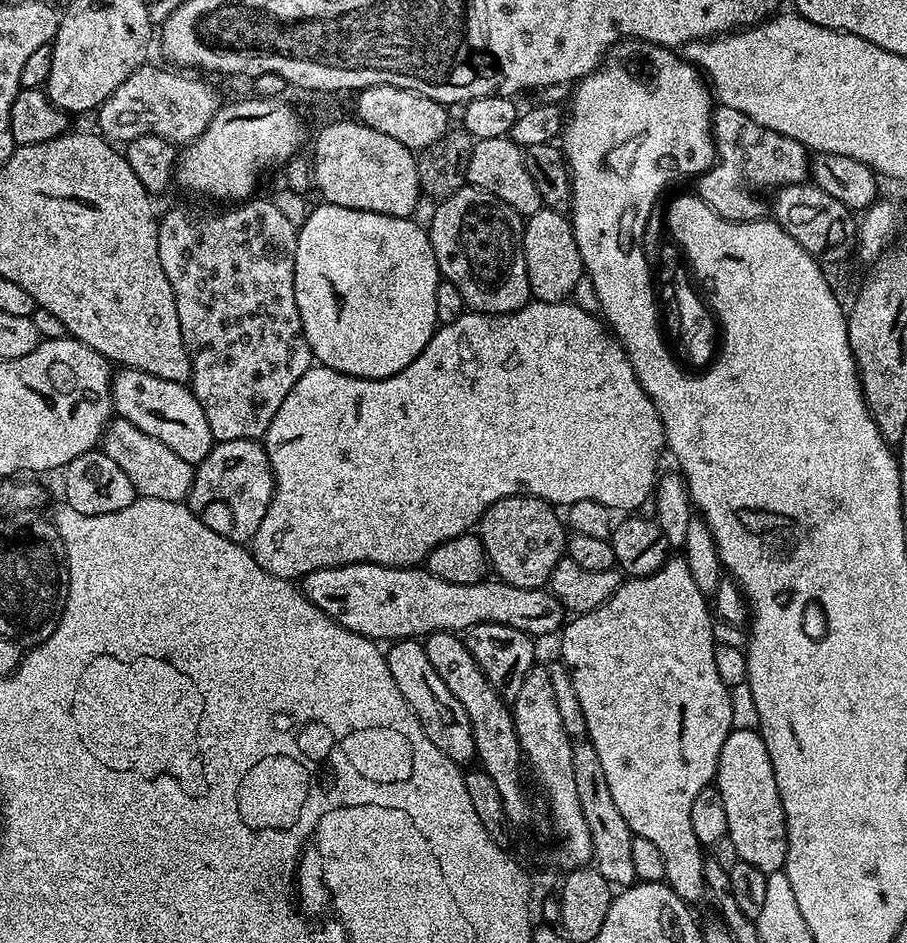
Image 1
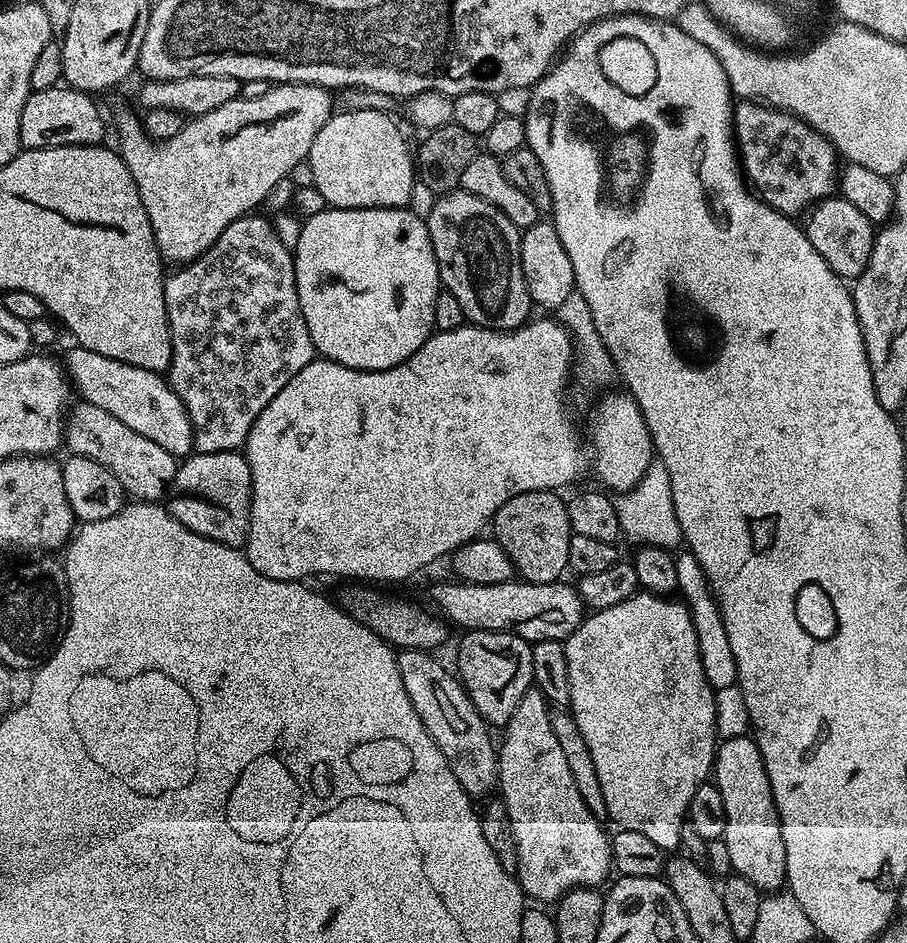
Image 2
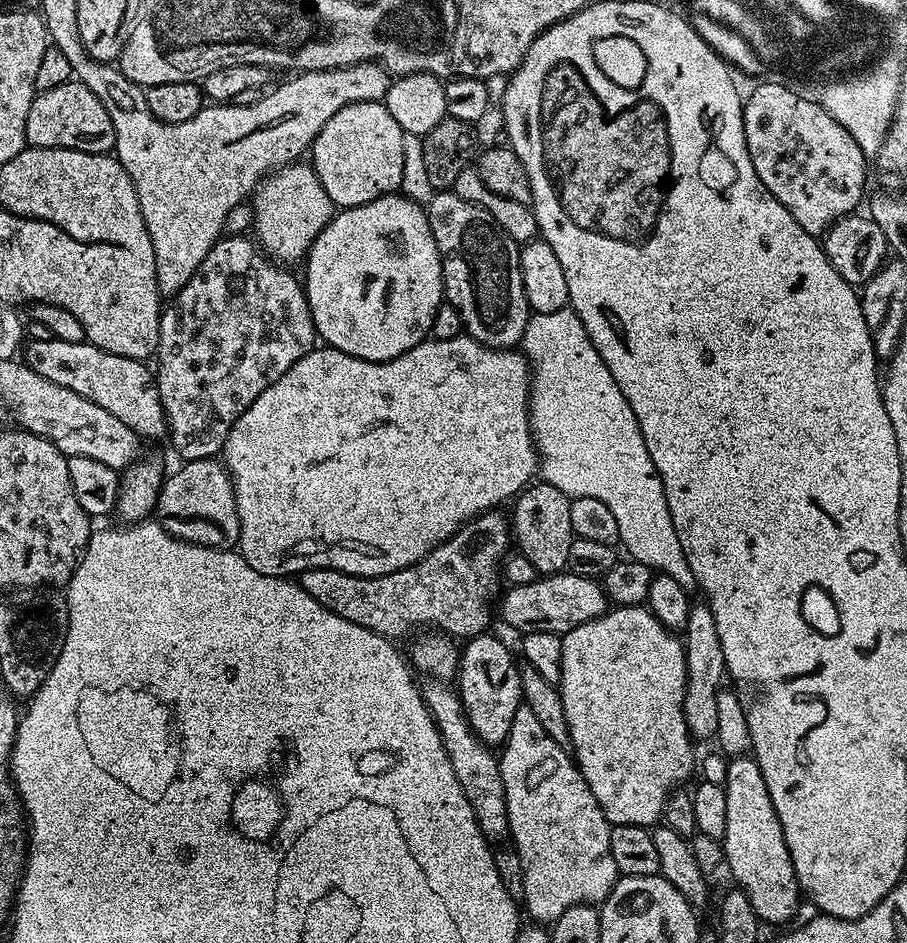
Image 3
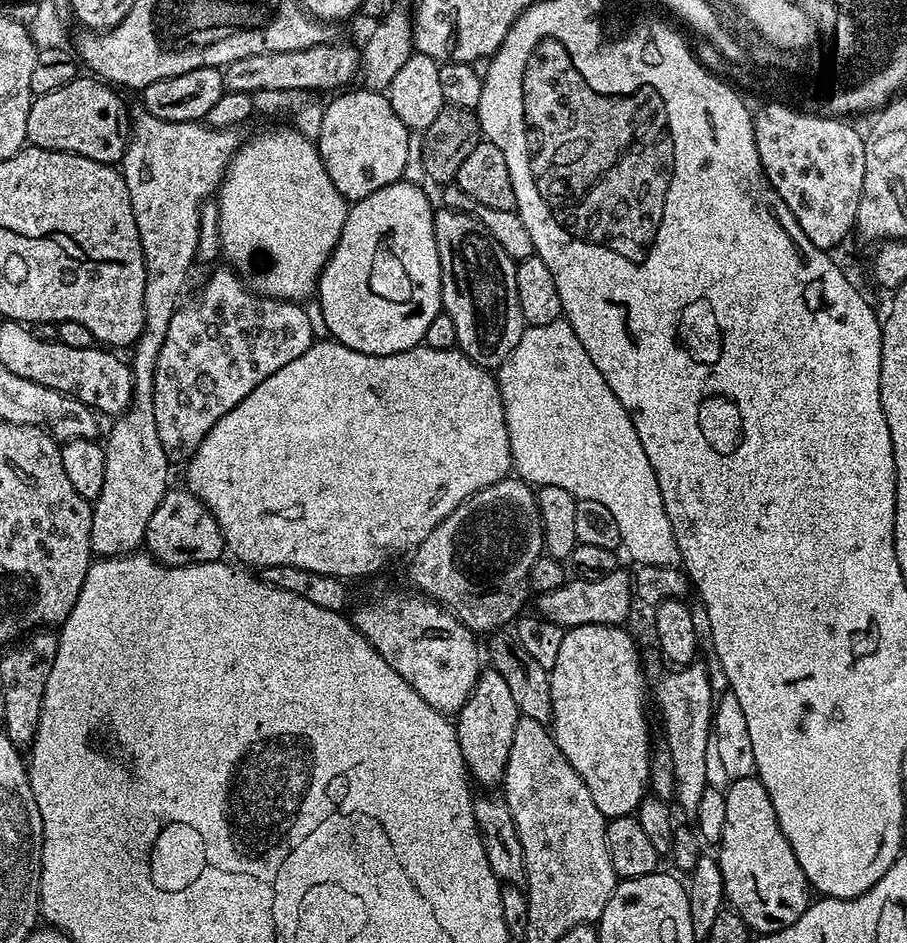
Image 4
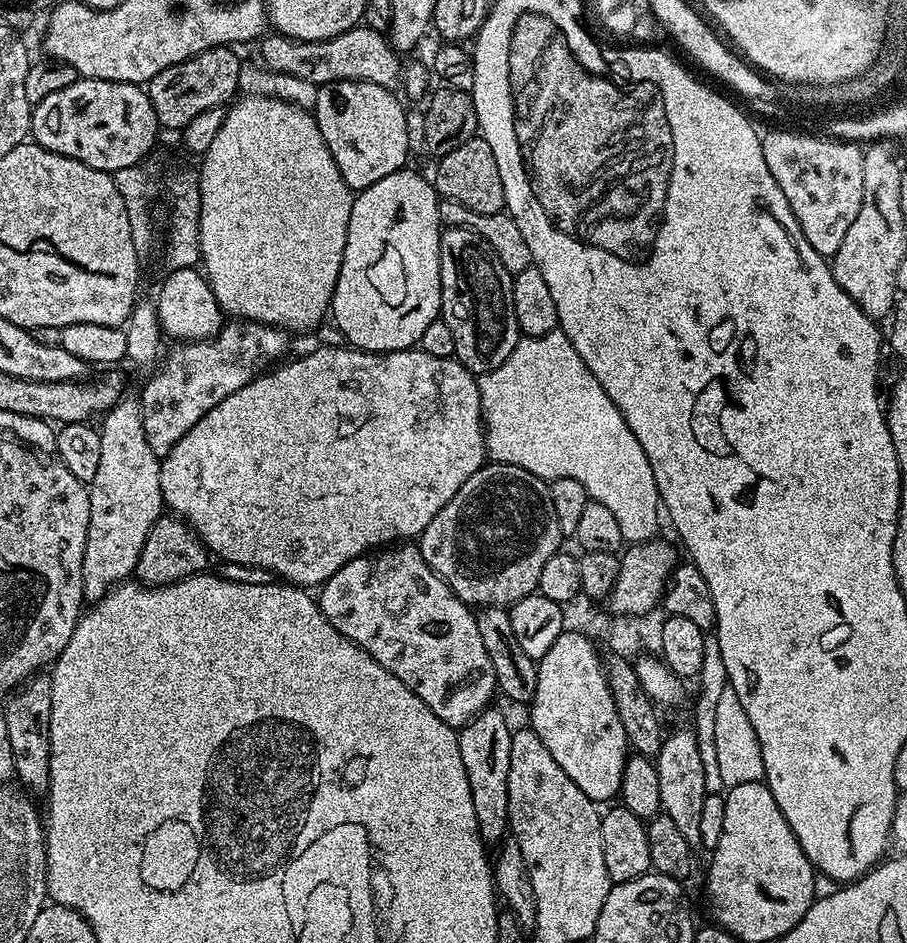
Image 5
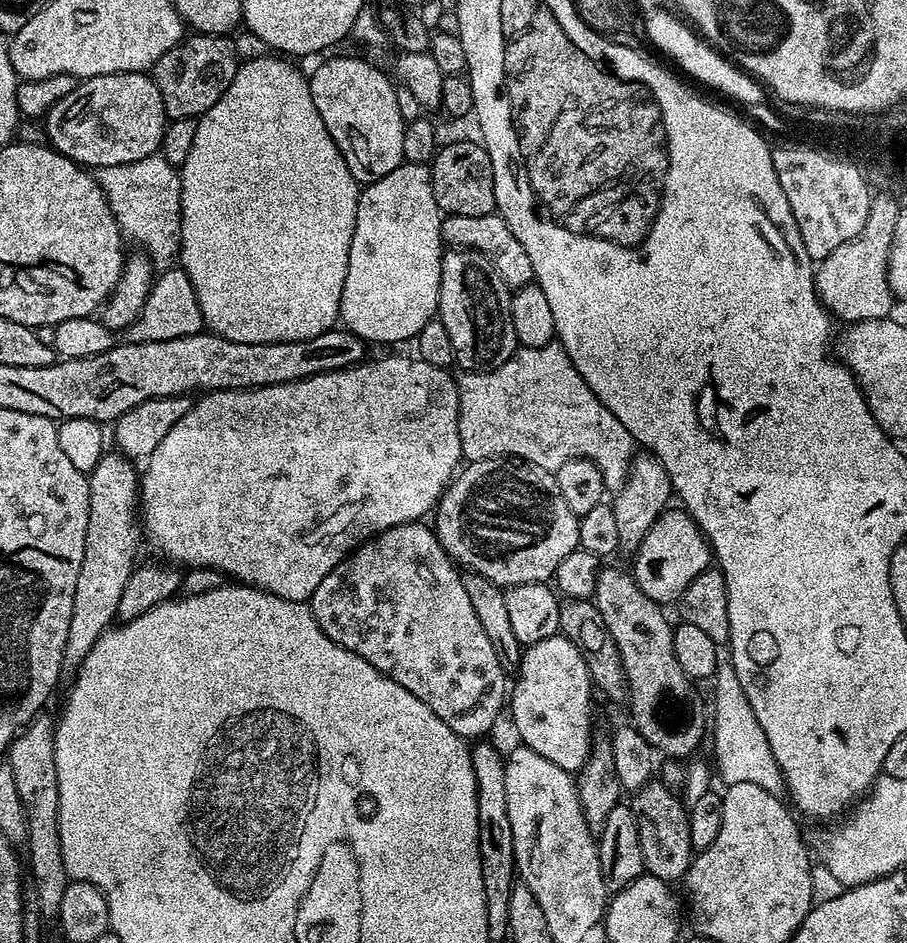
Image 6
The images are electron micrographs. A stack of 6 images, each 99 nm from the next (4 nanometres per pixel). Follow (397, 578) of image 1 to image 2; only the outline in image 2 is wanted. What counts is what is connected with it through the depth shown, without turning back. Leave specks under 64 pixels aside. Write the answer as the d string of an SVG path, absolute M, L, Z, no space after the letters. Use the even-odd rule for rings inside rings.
M513 578L505 584L436 584L432 600L449 625L457 624L460 630L481 628L495 632L513 632L529 642L562 640L580 625L586 609L579 591L565 582L530 584ZM444 611L444 612L443 612Z

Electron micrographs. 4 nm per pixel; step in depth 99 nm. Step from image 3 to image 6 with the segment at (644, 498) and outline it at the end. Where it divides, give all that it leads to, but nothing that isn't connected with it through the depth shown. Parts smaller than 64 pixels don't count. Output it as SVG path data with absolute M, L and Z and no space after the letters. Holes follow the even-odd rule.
M553 342L537 348L517 347L516 353L494 370L461 371L458 383L458 434L460 454L465 461L511 458L555 470L571 460L589 460L594 462L594 466L598 466L604 476L605 489L615 490L624 485L634 455L634 441L630 430L626 430L626 426L622 426L622 422L618 422L618 418L614 418L614 414L610 414L610 410L606 410L606 406L598 402L594 390L586 386L582 374L578 374L574 362L570 362L560 343Z

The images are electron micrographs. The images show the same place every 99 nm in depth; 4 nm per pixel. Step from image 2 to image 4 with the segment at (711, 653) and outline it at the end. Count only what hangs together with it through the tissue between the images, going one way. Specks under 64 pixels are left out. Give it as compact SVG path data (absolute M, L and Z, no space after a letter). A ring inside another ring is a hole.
M700 662L668 671L672 672L664 672L656 680L656 704L660 707L660 720L664 723L662 740L670 750L670 759L674 761L675 807L680 807L688 818L694 818L698 814L698 802L710 786L708 760L710 764L710 745L714 740L712 680Z

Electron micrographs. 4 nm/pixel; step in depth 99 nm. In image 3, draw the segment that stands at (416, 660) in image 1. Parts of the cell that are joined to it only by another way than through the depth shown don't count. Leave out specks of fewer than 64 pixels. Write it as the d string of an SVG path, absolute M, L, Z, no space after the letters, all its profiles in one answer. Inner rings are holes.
M431 678L423 682L424 705L436 724L438 734L442 738L442 746L446 746L450 766L454 766L454 778L458 778L458 786L462 786L464 800L470 802L473 820L478 822L482 834L490 842L496 842L503 836L505 839L509 835L506 786L502 782L502 770L497 753L489 745L483 744L474 734L464 713L460 693L451 683Z

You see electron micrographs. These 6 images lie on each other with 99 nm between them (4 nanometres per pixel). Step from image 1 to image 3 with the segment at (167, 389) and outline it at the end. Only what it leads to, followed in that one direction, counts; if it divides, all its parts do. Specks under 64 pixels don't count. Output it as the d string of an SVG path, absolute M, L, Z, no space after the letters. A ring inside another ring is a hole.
M52 339L50 342L28 340L22 348L22 360L30 370L34 370L34 374L42 374L42 378L50 382L58 382L58 386L66 386L66 390L74 390L74 394L82 394L82 398L90 398L94 406L102 406L102 410L114 414L114 418L119 418L124 425L130 426L130 430L134 430L137 436L145 441L156 440L159 436L167 437L168 419L164 413L160 391L156 385L153 369L151 367L148 369L149 365L145 361L110 354L85 341L64 342L58 339Z

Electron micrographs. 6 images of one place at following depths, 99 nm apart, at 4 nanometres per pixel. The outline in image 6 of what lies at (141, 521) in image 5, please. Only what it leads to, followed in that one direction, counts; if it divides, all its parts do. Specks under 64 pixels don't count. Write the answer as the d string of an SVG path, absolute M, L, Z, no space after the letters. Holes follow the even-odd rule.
M116 450L105 451L104 456L94 466L88 476L90 486L90 522L86 522L86 554L82 554L82 570L78 570L78 582L74 582L74 610L70 614L70 631L66 634L66 650L62 654L61 673L65 677L75 677L82 666L86 654L98 642L98 638L113 627L117 619L118 601L122 599L122 589L130 578L132 569L137 567L136 551L142 544L142 524L138 519L140 502L140 476L138 468L127 456Z

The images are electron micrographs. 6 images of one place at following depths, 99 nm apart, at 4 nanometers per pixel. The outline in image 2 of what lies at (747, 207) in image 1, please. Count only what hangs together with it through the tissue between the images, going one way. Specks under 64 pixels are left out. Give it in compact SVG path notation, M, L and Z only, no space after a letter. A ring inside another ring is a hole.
M741 99L732 114L732 131L747 183L759 199L783 216L799 217L799 212L807 213L812 205L837 191L836 147L805 120L752 99Z

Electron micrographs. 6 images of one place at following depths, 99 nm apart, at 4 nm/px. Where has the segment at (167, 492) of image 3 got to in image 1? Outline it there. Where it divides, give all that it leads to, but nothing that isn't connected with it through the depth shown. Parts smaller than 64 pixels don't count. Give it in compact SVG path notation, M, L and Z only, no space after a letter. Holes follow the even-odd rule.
M222 440L213 443L210 454L206 454L206 458L195 465L192 489L188 492L186 503L199 520L214 530L214 534L222 534L222 538L230 538L230 542L235 544L247 545L256 535L258 526L262 526L262 518L266 518L266 510L275 492L276 479L272 476L272 467L260 440Z

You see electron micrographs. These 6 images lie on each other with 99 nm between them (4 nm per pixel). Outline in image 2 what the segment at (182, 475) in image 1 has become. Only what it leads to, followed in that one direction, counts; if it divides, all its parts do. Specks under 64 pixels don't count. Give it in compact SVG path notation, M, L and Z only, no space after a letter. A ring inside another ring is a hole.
M87 402L73 407L67 413L62 437L63 447L73 456L85 456L110 470L118 482L122 482L125 493L136 502L160 502L172 487L172 479L176 476L177 457L172 456L162 446L150 442L150 438L142 438L130 426L118 422L114 414L106 414L102 406L94 406Z

